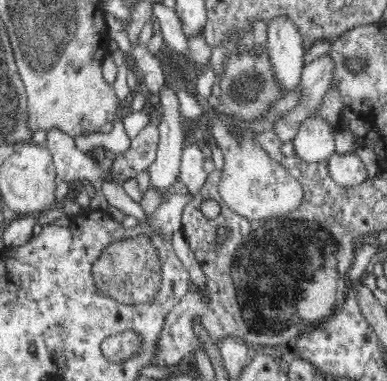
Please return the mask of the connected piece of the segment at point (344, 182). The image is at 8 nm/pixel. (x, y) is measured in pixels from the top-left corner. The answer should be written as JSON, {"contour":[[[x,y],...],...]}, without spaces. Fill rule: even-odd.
{"contour":[[[356,152],[353,154],[333,154],[329,159],[329,173],[342,186],[358,186],[367,181],[365,164]]]}

